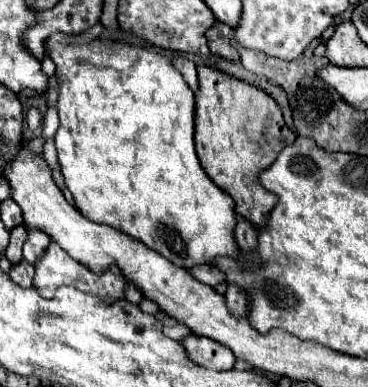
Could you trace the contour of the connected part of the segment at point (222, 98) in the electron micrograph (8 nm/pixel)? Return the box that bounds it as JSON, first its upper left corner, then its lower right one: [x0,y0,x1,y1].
[195,64,297,228]

